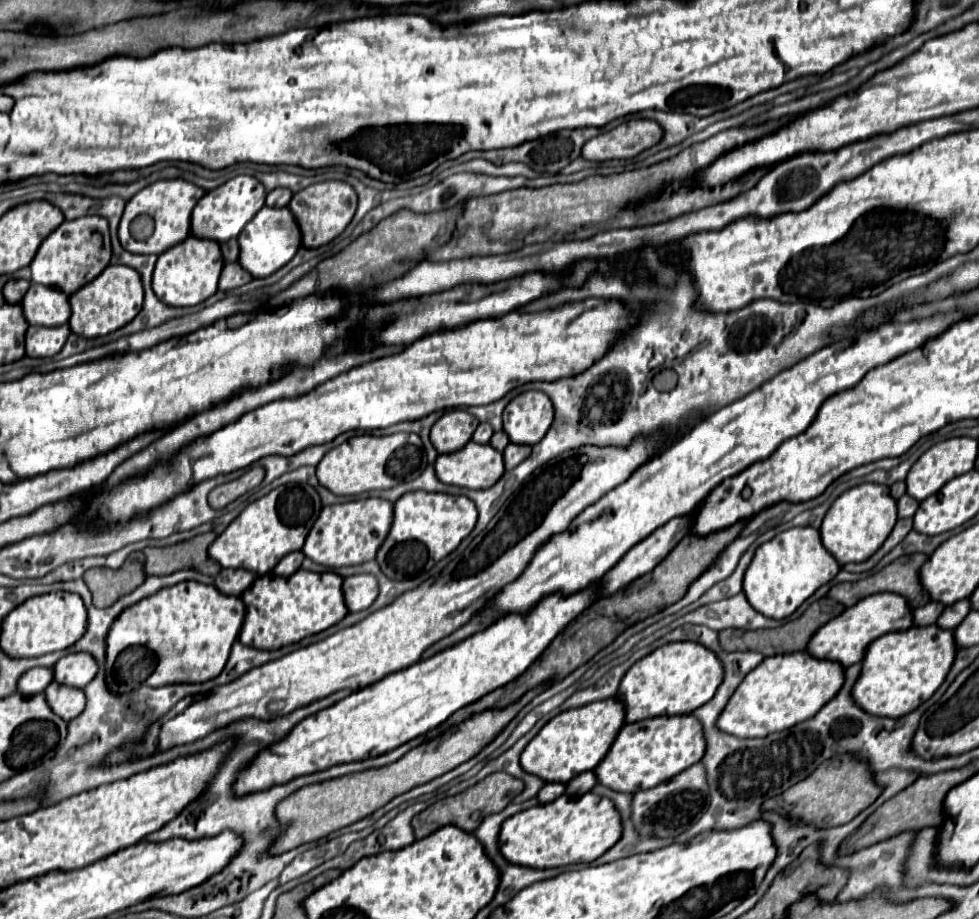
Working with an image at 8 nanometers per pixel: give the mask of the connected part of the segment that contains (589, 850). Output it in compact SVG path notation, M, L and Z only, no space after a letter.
M595 793L581 797L561 795L551 803L525 809L503 821L499 831L499 851L515 865L531 869L591 863L613 847L621 837L621 817L609 799Z

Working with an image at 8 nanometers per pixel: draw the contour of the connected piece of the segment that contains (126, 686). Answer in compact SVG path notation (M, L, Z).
M183 581L173 587L163 587L139 603L123 609L109 633L105 635L105 681L117 695L125 695L139 685L163 687L173 683L203 683L217 677L227 659L233 641L237 639L245 617L245 605L239 597L223 595L213 585Z

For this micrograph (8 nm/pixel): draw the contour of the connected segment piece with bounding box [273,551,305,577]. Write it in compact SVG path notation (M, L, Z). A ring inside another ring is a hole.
M295 551L295 553L291 553L291 555L285 555L277 565L275 565L275 569L273 569L273 573L277 573L277 575L283 575L283 577L289 577L289 575L293 575L299 567L301 567L301 561L303 561L303 553L301 551Z

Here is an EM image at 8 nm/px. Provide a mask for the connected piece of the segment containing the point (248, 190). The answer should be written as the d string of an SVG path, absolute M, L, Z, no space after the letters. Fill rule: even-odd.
M239 175L229 179L227 183L207 191L203 195L193 213L191 213L191 233L203 239L213 239L217 243L223 243L227 239L233 239L241 233L241 229L255 217L255 213L265 205L265 187L249 175Z

